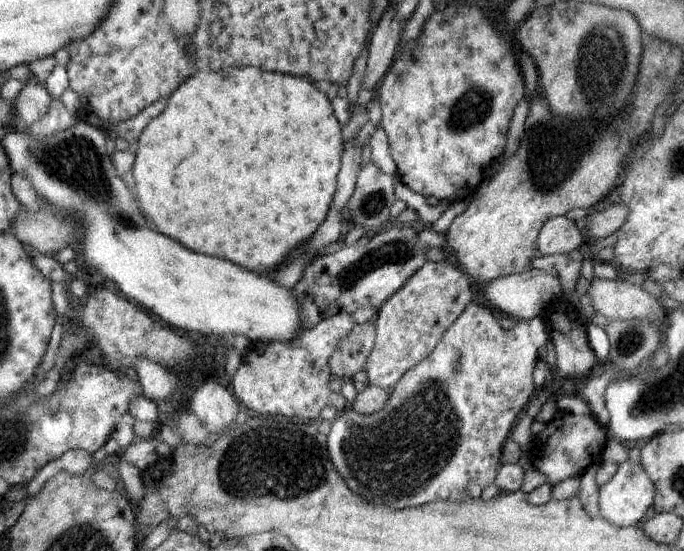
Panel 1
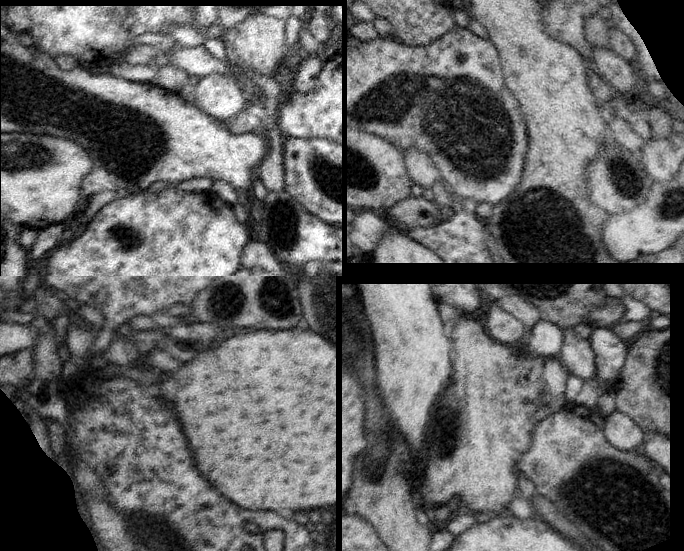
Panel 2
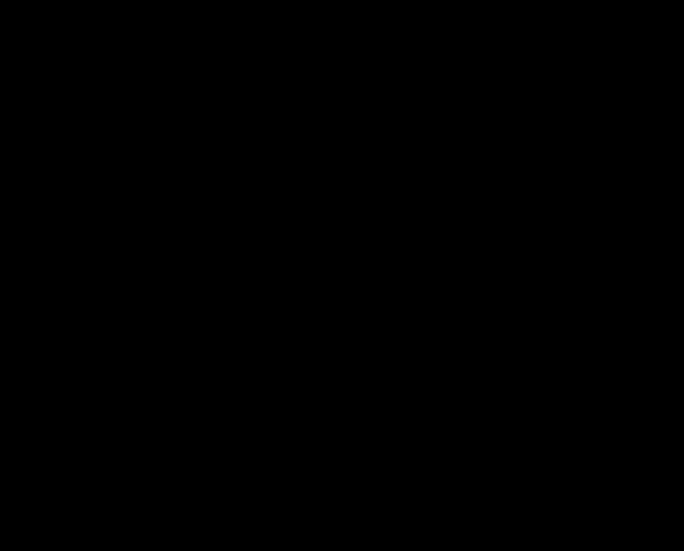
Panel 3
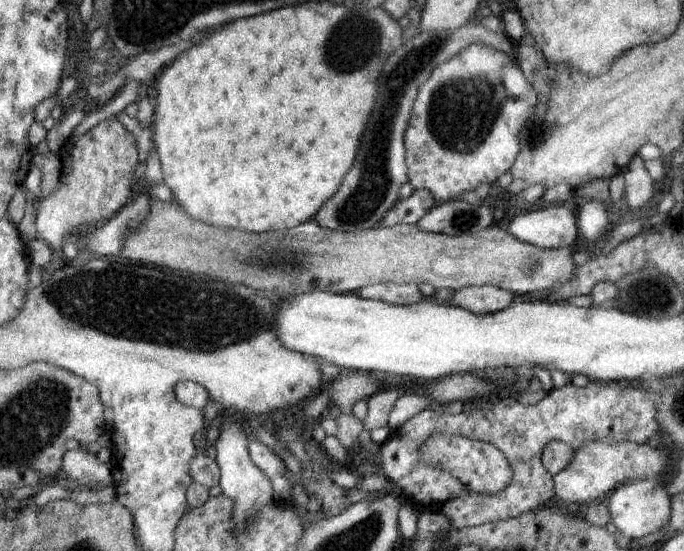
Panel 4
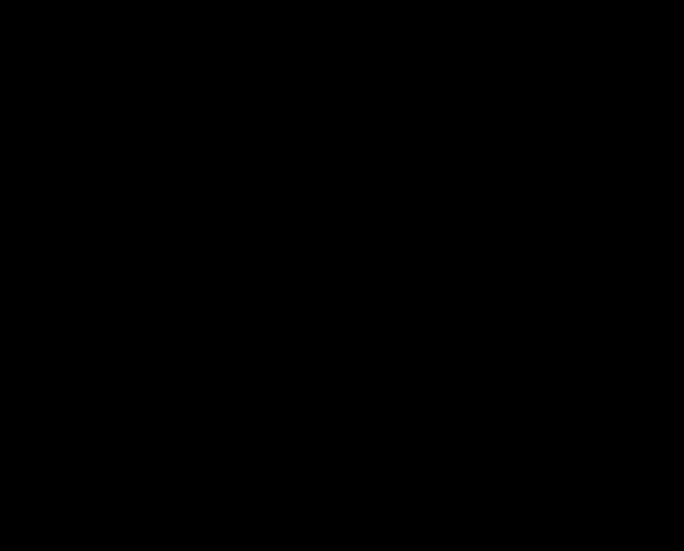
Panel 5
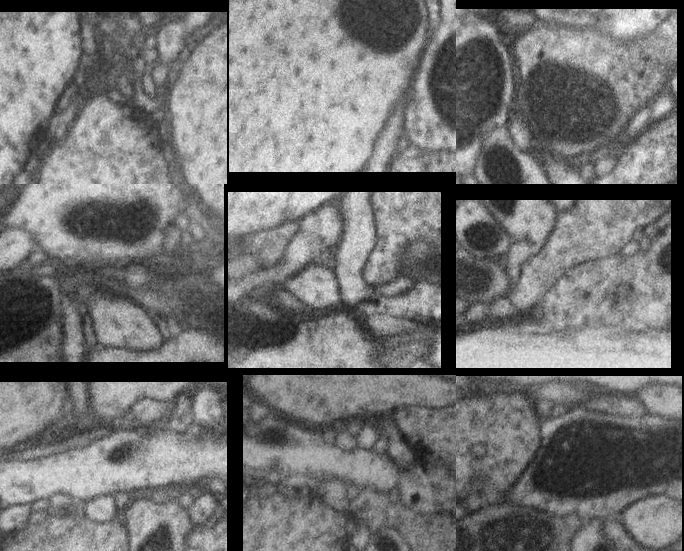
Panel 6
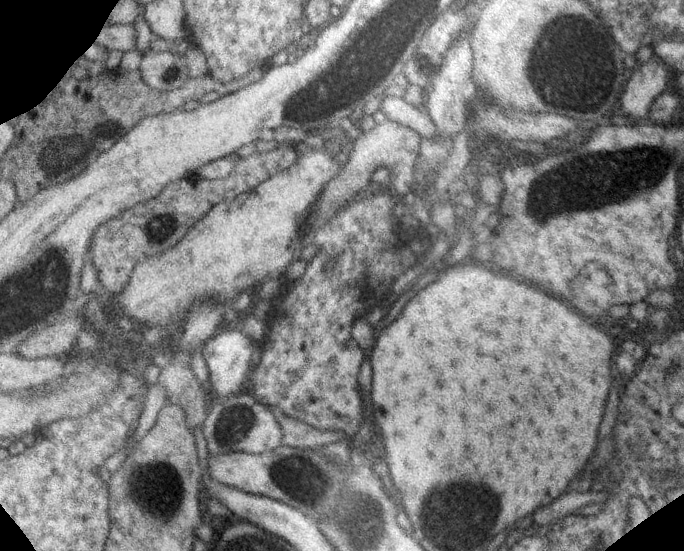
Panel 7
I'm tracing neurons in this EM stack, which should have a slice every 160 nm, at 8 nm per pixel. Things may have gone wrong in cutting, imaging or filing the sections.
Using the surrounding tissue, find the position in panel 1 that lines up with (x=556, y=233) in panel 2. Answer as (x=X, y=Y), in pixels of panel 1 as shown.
(x=275, y=472)

